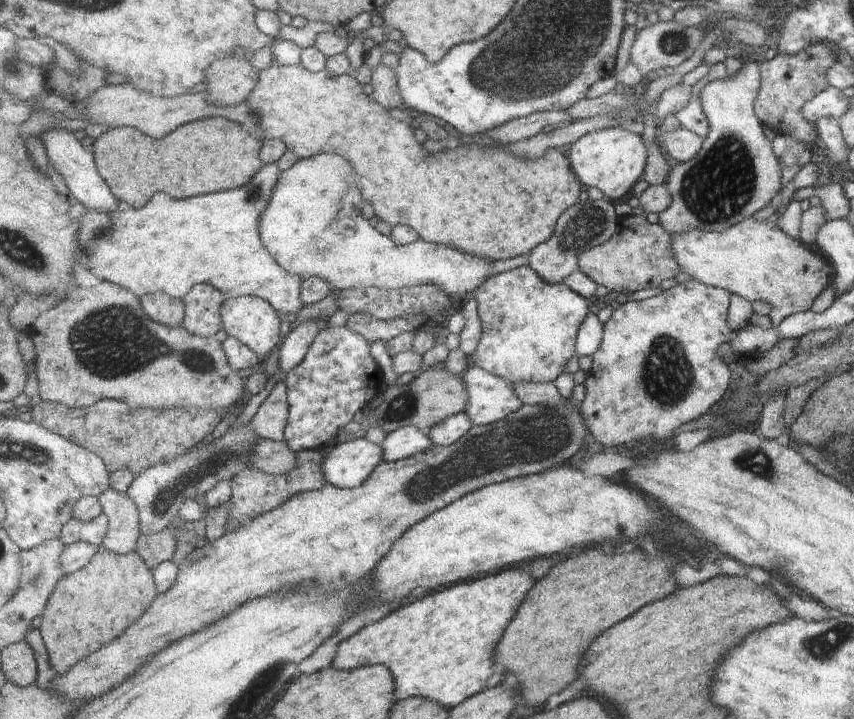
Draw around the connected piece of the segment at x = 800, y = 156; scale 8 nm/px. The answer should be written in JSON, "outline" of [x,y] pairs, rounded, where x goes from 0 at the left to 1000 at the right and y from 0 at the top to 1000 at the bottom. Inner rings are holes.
{"outline":[[[907,186],[903,203],[913,231],[915,261],[919,260],[945,225],[954,223],[945,204],[919,186]]]}

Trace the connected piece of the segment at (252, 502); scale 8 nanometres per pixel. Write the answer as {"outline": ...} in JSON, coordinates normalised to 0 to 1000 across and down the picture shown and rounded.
{"outline":[[[377,624],[348,629],[348,651],[343,651],[341,656],[334,656],[334,659],[313,659],[311,656],[296,654],[296,651],[288,651],[285,656],[281,656],[270,669],[273,690],[269,695],[267,723],[282,726],[283,730],[289,729],[294,722],[329,704],[331,698],[343,693],[345,687],[378,679],[383,673],[381,662],[378,662],[378,654],[376,654],[378,630]]]}

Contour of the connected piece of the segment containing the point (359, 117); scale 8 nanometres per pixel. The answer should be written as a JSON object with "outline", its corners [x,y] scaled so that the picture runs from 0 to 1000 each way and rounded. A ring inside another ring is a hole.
{"outline":[[[320,88],[314,96],[306,97],[303,114],[290,140],[299,150],[301,161],[303,161],[303,172],[300,174],[302,178],[295,181],[296,186],[300,186],[307,195],[330,195],[336,202],[337,209],[350,217],[350,221],[362,220],[362,217],[369,217],[369,214],[376,214],[376,211],[390,214],[395,211],[402,220],[409,221],[411,231],[416,234],[416,242],[419,250],[418,256],[422,259],[424,270],[427,270],[426,281],[437,284],[439,298],[459,316],[470,312],[479,313],[488,321],[493,332],[505,339],[521,339],[521,342],[533,339],[533,345],[540,350],[544,350],[544,353],[570,357],[577,363],[603,359],[603,356],[621,352],[628,342],[641,337],[651,324],[655,302],[663,292],[666,292],[666,289],[679,281],[680,256],[676,256],[678,253],[676,250],[677,245],[673,245],[669,239],[667,223],[664,223],[659,214],[655,214],[652,207],[643,209],[639,217],[631,224],[615,224],[611,220],[601,217],[591,206],[587,206],[585,200],[578,200],[567,193],[543,193],[533,200],[544,200],[544,203],[537,203],[533,209],[521,209],[521,211],[505,214],[502,209],[498,209],[495,200],[491,200],[491,195],[486,189],[487,174],[484,174],[479,163],[471,167],[460,164],[456,159],[456,153],[446,147],[446,143],[441,142],[440,136],[437,136],[436,132],[427,131],[425,117],[420,111],[416,111],[413,104],[390,106],[383,96],[378,100],[368,102],[367,99],[357,97],[357,93],[352,89],[348,92],[334,92]]]}

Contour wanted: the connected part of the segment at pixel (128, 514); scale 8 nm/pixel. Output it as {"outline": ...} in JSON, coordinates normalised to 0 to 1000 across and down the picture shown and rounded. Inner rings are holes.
{"outline":[[[124,682],[115,691],[128,718],[128,740],[119,757],[135,771],[151,771],[159,765],[163,747],[166,744],[163,709],[151,686]]]}

